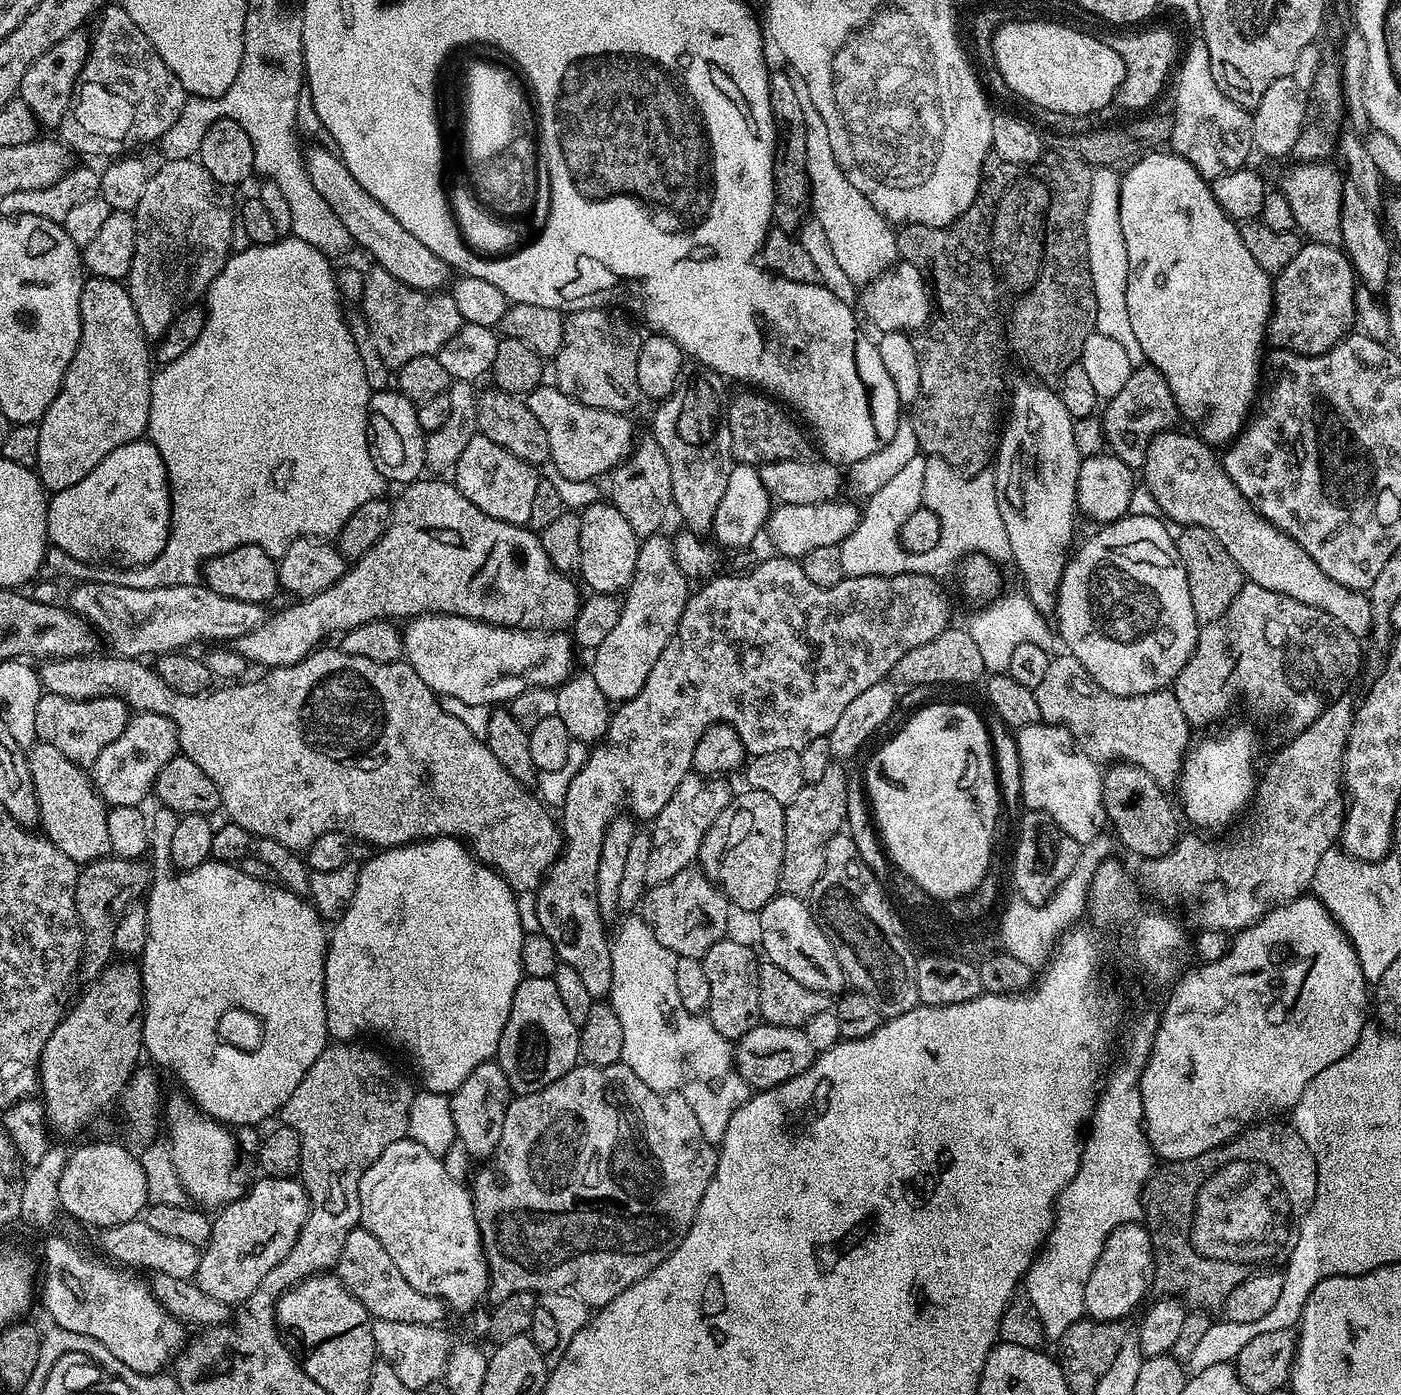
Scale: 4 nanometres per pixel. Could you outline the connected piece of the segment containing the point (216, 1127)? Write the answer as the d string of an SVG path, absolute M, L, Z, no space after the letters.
M182 1096L166 1108L166 1124L170 1134L168 1149L182 1182L187 1199L204 1210L219 1210L242 1195L242 1187L232 1175L236 1172L236 1140L229 1129L205 1118L195 1105Z

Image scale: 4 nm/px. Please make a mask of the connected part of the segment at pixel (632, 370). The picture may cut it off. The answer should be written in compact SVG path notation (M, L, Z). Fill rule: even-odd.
M577 308L565 315L562 330L562 346L557 350L555 387L561 388L572 399L598 410L631 413L636 403L641 403L638 386L638 354L640 353L641 333L636 333L628 324L615 320L604 308Z

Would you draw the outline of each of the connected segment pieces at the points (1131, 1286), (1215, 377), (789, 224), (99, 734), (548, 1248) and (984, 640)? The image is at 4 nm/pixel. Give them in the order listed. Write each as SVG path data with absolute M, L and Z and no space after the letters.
M1143 1223L1123 1224L1115 1228L1106 1238L1106 1246L1102 1246L1102 1254L1086 1282L1085 1313L1097 1322L1123 1321L1123 1316L1128 1316L1136 1307L1141 1307L1140 1299L1150 1292L1153 1266L1152 1234Z
M1153 150L1141 155L1131 165L1132 169L1123 173L1120 181L1120 221L1122 222L1122 238L1126 238L1126 258L1128 259L1128 281L1126 282L1126 311L1130 313L1130 326L1138 338L1138 346L1142 346L1145 361L1156 368L1166 378L1170 386L1170 394L1174 394L1174 402L1180 410L1180 415L1193 424L1195 435L1199 436L1209 446L1227 446L1239 436L1244 425L1248 423L1254 405L1258 400L1256 387L1260 384L1260 355L1266 349L1266 333L1268 318L1274 307L1272 290L1274 280L1269 273L1254 262L1250 250L1246 250L1240 237L1237 221L1231 220L1226 213L1214 202L1212 185L1204 179L1186 158L1176 155L1171 150Z
M773 71L768 78L770 114L774 118L776 127L772 218L775 227L784 232L795 233L809 215L812 191L810 190L810 178L806 172L806 121L794 91L793 77L787 71L784 72Z
M53 692L41 695L38 710L34 710L34 726L37 737L43 743L54 746L61 754L66 754L70 762L79 768L91 769L92 763L126 730L130 719L130 709L117 696L103 696L93 700L71 700Z
M622 1062L610 1066L594 1066L593 1064L581 1063L566 1074L562 1074L562 1078L558 1078L558 1082L550 1082L550 1086L546 1086L542 1090L509 1099L505 1110L505 1122L502 1124L502 1136L498 1141L496 1152L491 1155L490 1162L483 1165L485 1168L475 1169L470 1180L473 1210L481 1234L481 1245L484 1248L485 1260L488 1263L487 1299L492 1304L497 1304L502 1302L502 1298L510 1298L510 1294L518 1294L519 1292L543 1294L549 1292L550 1294L566 1294L566 1298L574 1298L574 1302L582 1302L589 1310L605 1308L614 1298L618 1298L618 1294L622 1294L622 1290L634 1286L634 1282L638 1282L638 1278L646 1278L646 1274L650 1274L650 1270L654 1270L654 1266L658 1266L658 1262L665 1260L679 1246L682 1238L686 1238L686 1234L696 1217L698 1206L702 1202L702 1194L706 1194L706 1186L710 1186L710 1178L716 1169L717 1159L717 1145L702 1134L702 1126L698 1122L696 1112L690 1110L686 1098L678 1092L655 1092L650 1086L646 1086L646 1082L642 1082L642 1078L638 1078L638 1074L634 1074L634 1070L630 1070Z
M1001 594L995 600L985 603L981 612L976 612L966 623L966 631L978 642L978 651L982 654L984 671L988 674L1007 673L1014 649L1023 644L1042 646L1042 650L1051 653L1054 646L1054 628L1046 621L1045 613L1037 611L1027 595L1007 596Z

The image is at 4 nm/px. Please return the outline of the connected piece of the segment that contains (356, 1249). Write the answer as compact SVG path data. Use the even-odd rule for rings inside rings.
M358 1226L350 1230L350 1235L346 1237L346 1246L342 1246L342 1254L334 1269L335 1276L340 1279L342 1286L346 1286L348 1293L358 1298L369 1316L377 1320L439 1325L446 1312L443 1300L422 1294L414 1290L413 1286L403 1283L386 1250L375 1242L364 1244L364 1238L366 1239L364 1228Z

